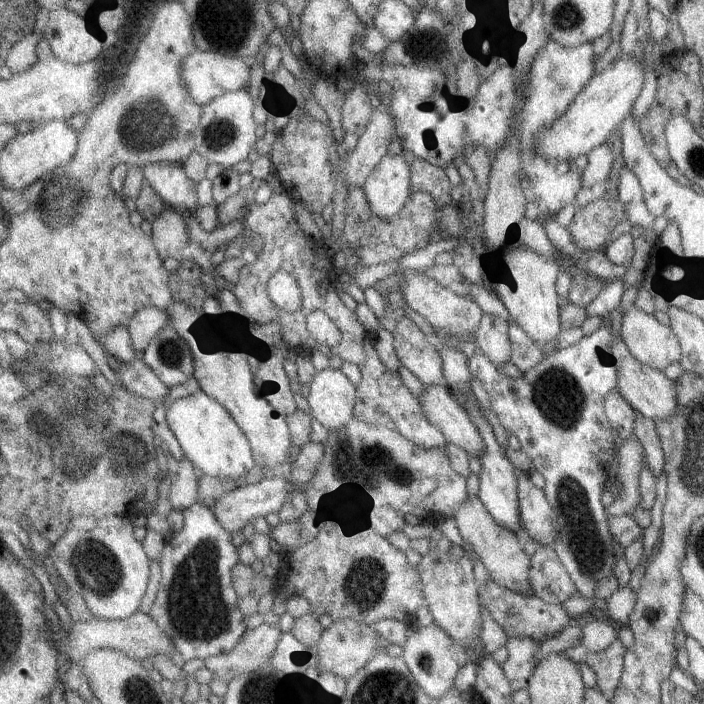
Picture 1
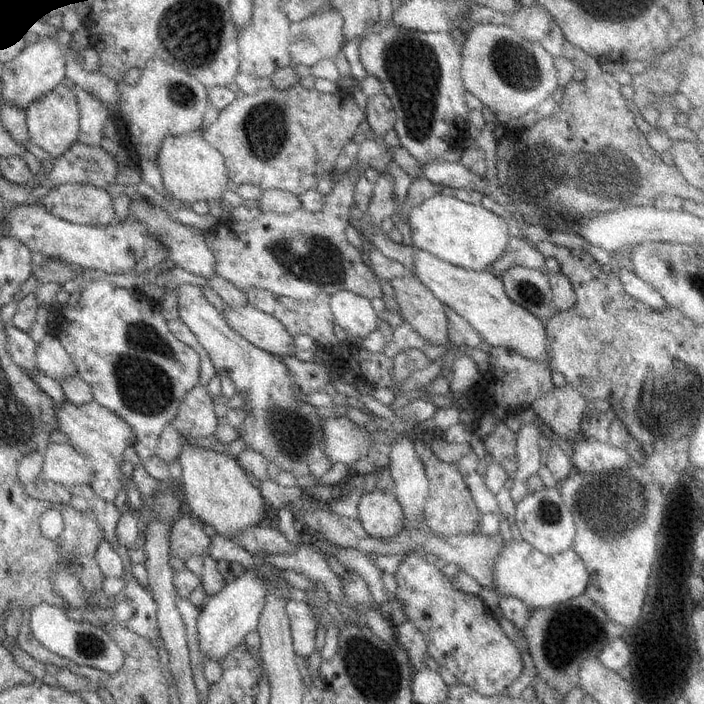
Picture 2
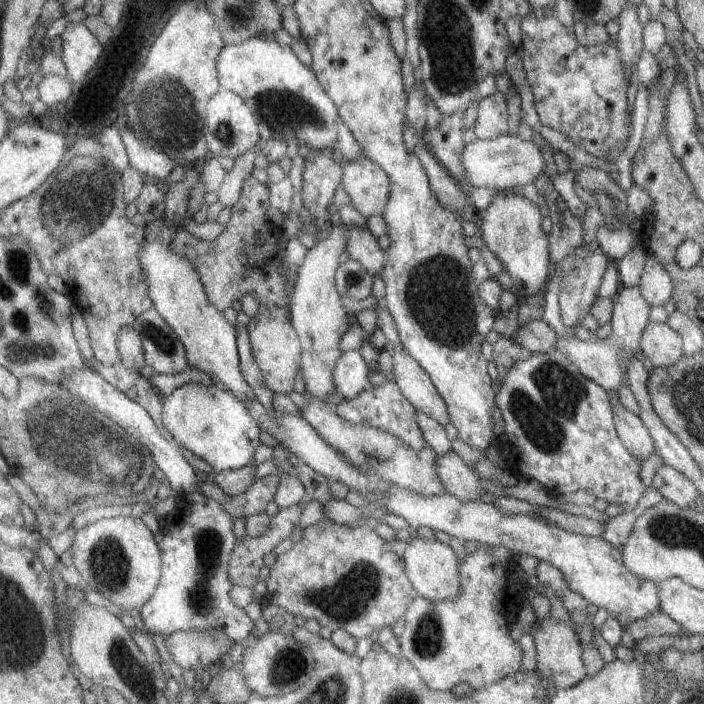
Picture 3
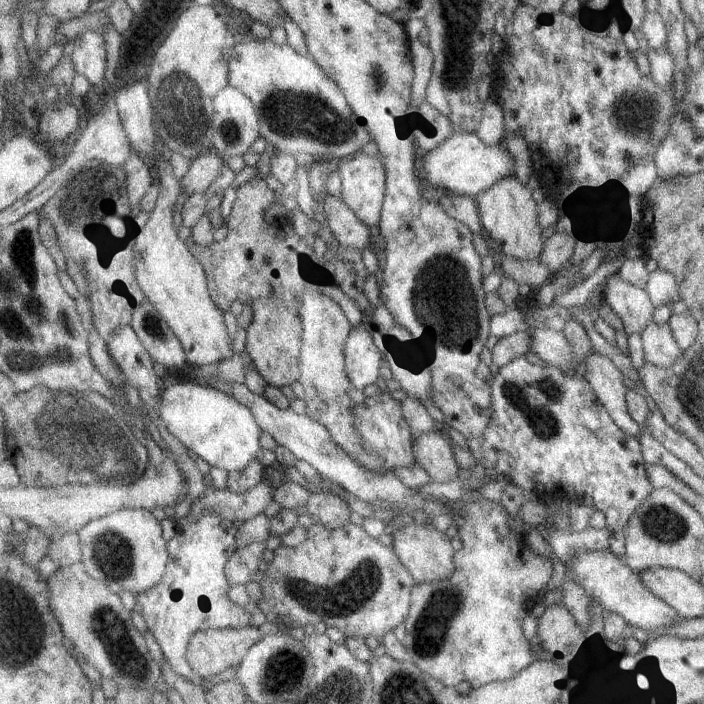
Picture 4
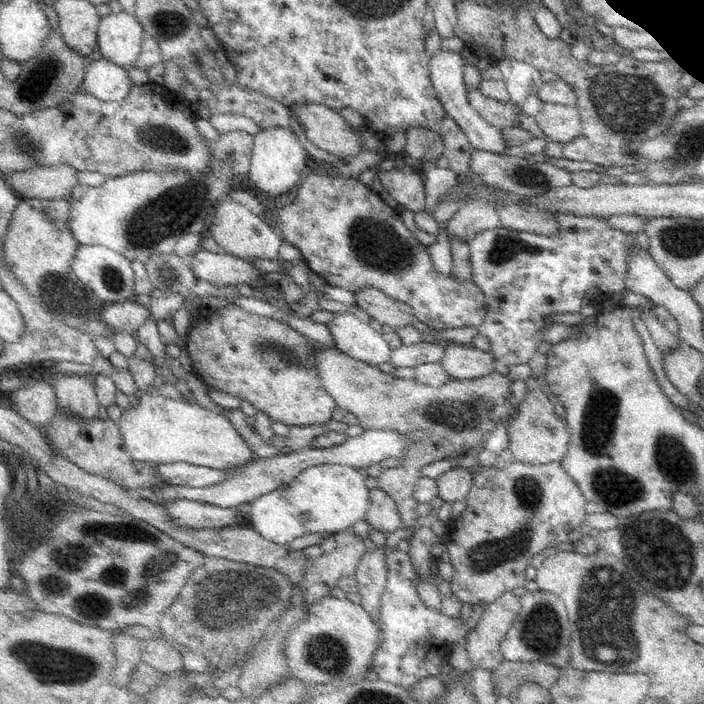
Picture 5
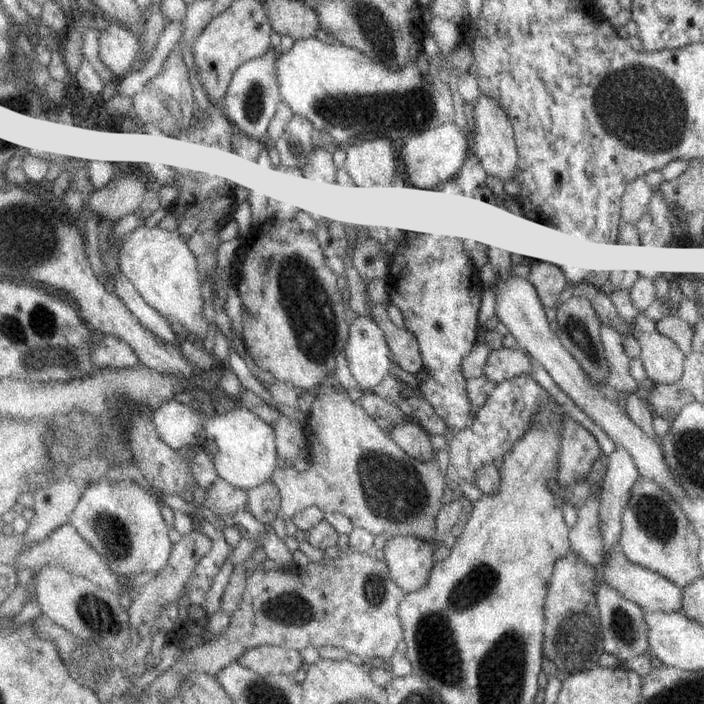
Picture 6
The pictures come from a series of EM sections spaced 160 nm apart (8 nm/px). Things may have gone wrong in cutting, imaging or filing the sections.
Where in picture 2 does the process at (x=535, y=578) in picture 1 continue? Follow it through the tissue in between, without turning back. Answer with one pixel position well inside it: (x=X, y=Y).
(x=85, y=204)

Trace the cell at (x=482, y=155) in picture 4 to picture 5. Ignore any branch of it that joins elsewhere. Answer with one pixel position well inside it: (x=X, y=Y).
(x=279, y=159)

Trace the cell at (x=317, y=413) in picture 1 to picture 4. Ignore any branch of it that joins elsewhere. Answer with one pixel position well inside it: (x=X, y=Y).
(x=364, y=361)

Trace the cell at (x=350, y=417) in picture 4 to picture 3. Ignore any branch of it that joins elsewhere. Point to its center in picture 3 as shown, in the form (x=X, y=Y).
(x=316, y=309)

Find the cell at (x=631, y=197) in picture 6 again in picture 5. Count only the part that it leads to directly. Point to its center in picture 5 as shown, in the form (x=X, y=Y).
(x=448, y=66)

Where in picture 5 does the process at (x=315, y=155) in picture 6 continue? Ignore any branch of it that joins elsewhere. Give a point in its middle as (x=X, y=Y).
(x=220, y=269)

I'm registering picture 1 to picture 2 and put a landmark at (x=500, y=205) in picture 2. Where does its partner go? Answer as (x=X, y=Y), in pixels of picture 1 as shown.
(x=163, y=440)

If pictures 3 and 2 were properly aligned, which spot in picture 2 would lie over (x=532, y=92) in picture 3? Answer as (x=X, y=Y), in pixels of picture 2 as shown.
(x=271, y=658)

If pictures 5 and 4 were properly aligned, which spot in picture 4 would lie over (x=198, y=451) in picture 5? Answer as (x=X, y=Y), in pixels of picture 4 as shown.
(x=174, y=307)

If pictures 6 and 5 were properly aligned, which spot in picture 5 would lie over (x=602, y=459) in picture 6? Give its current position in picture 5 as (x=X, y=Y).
(x=596, y=237)

